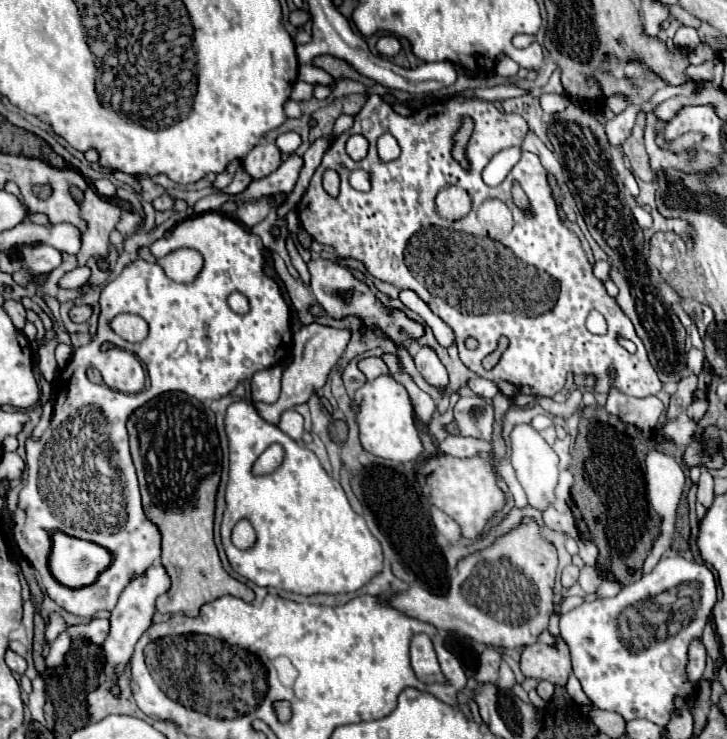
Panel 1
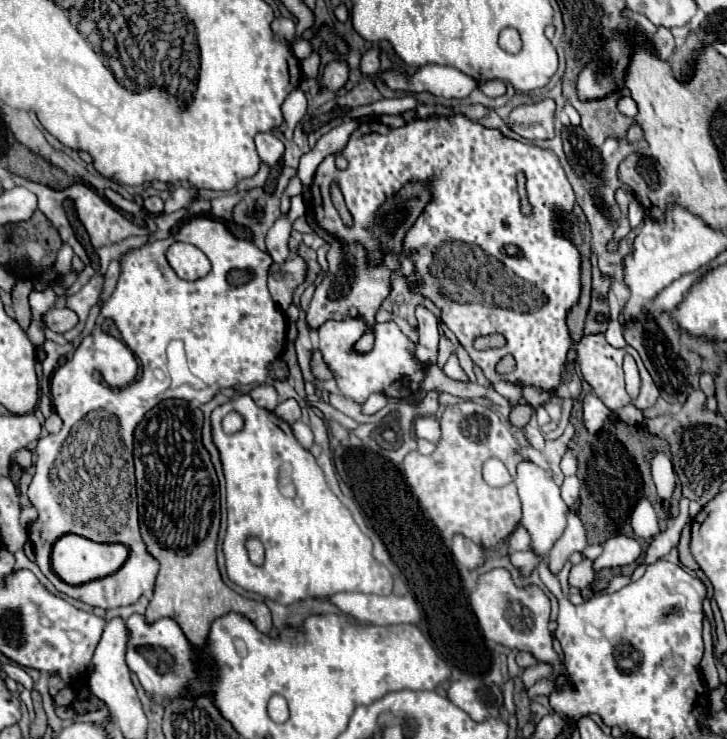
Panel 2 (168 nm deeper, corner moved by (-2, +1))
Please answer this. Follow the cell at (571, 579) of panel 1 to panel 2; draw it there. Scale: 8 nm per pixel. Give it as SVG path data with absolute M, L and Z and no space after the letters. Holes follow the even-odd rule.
M583 560L581 564L575 564L569 572L569 586L575 586L575 588L585 588L593 582L593 568L591 568L591 560Z

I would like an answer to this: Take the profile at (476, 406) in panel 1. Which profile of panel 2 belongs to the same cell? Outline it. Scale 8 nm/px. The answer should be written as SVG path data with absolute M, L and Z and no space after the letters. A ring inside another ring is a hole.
M461 400L449 406L441 416L441 442L435 452L423 456L411 452L405 462L405 480L419 500L421 508L431 516L433 524L439 528L445 542L453 534L465 534L481 548L491 548L505 536L509 536L521 520L521 500L515 482L493 488L483 480L483 462L489 458L499 458L511 476L515 476L515 466L523 460L519 456L519 444L513 438L509 426L487 406L473 400Z

